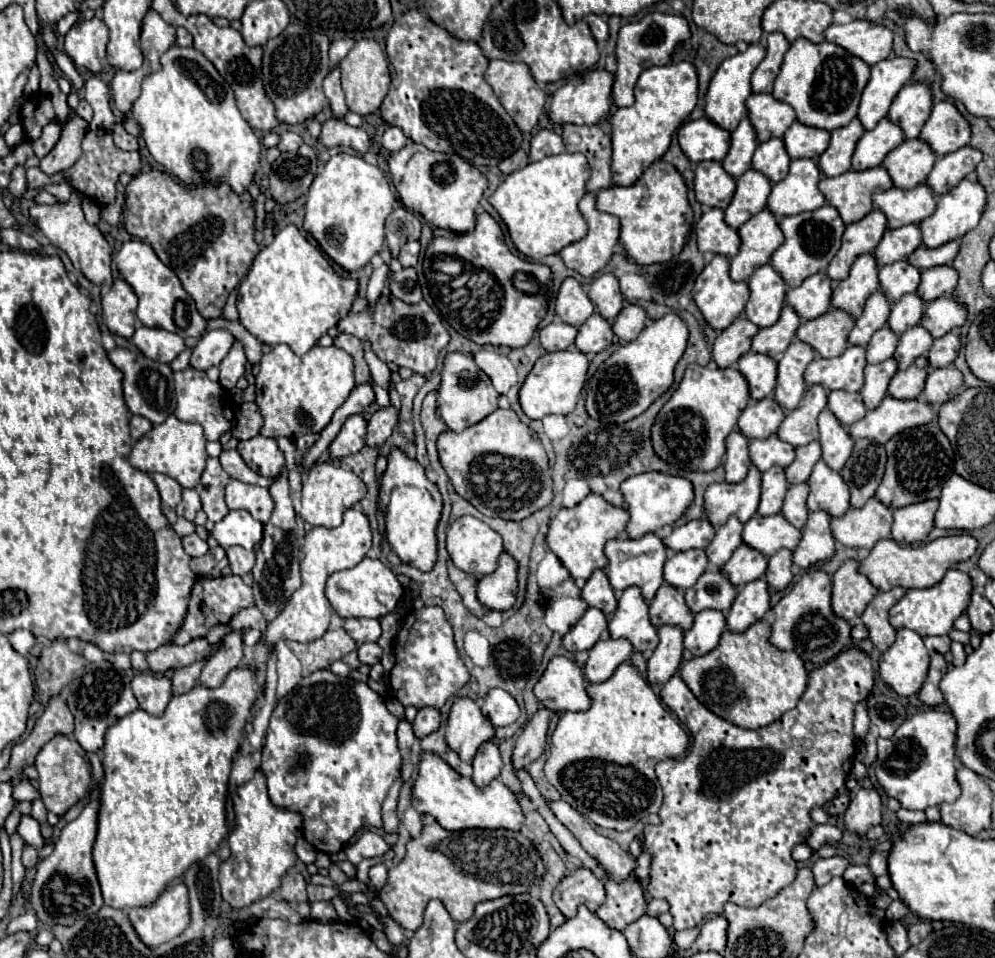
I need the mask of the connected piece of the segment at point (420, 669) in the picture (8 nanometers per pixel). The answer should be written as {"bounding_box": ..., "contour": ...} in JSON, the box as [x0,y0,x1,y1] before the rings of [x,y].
{"bounding_box":[388,606,470,710],"contour":[[[436,606],[410,610],[404,616],[396,636],[394,658],[396,662],[390,670],[388,686],[392,696],[404,706],[414,706],[418,710],[424,706],[442,708],[444,702],[470,680],[470,674],[456,652],[452,626],[446,620],[444,610]]]}

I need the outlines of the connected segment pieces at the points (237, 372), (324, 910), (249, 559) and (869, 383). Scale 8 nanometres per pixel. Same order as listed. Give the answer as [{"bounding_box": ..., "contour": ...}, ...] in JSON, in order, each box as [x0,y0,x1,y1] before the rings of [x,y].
[{"bounding_box":[220,340,246,390],"contour":[[[236,340],[220,364],[220,386],[232,390],[238,378],[244,374],[244,368],[246,368],[246,354],[242,344]]]},{"bounding_box":[312,902,336,922],"contour":[[[312,902],[312,920],[320,920],[320,922],[334,922],[336,920],[336,910],[332,908],[330,902]]]},{"bounding_box":[226,546,256,576],"contour":[[[240,546],[228,548],[228,550],[226,550],[226,556],[228,556],[228,560],[230,560],[230,570],[232,570],[232,574],[236,574],[236,576],[248,574],[248,572],[254,568],[254,562],[256,562],[254,552],[248,552],[248,550],[240,548]]]},{"bounding_box":[860,358,896,410],"contour":[[[888,358],[886,362],[880,364],[868,364],[864,368],[864,386],[860,390],[862,398],[864,398],[864,406],[868,410],[876,408],[876,404],[880,404],[880,400],[886,396],[888,384],[892,380],[892,376],[896,374],[896,360]]]}]

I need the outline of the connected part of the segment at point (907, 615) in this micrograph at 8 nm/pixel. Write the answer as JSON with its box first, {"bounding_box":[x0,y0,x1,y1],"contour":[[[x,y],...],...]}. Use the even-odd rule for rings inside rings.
{"bounding_box":[890,568,972,636],"contour":[[[956,568],[948,570],[944,580],[932,588],[924,590],[906,590],[902,600],[890,608],[890,624],[900,630],[900,628],[910,628],[916,634],[924,636],[942,636],[948,634],[954,620],[966,610],[968,602],[972,596],[972,580],[966,572],[960,572]]]}

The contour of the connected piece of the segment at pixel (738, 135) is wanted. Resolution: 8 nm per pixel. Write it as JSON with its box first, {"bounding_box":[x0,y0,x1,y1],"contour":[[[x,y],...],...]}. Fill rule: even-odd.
{"bounding_box":[722,118,758,178],"contour":[[[744,118],[738,124],[738,128],[730,134],[730,150],[728,150],[726,158],[722,160],[722,168],[734,178],[742,176],[752,166],[752,154],[754,154],[756,146],[758,146],[758,142],[756,142],[754,128],[752,128],[750,120]]]}

